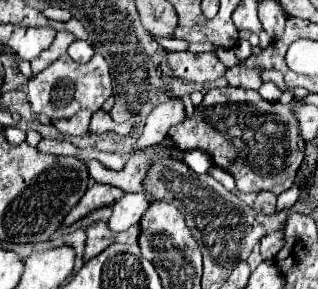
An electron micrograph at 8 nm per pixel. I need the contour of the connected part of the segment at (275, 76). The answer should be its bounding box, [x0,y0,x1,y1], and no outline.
[261,71,287,92]

